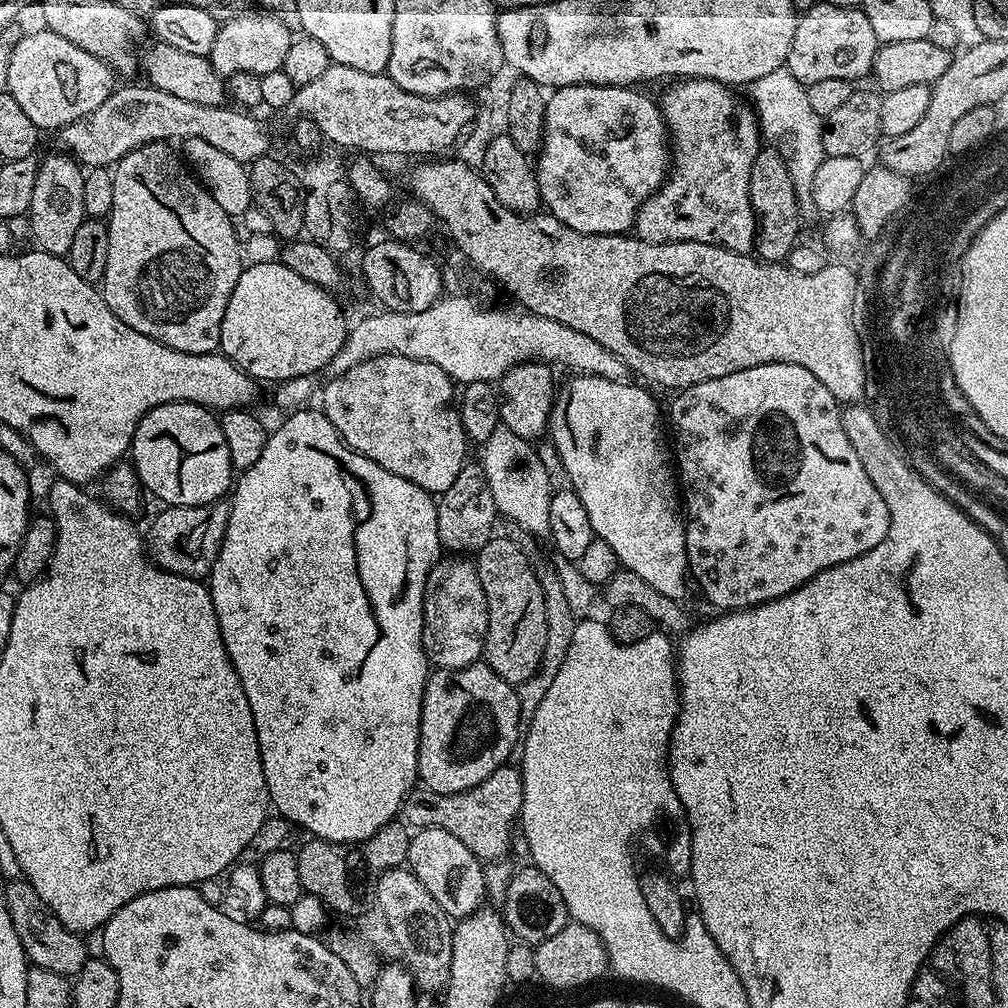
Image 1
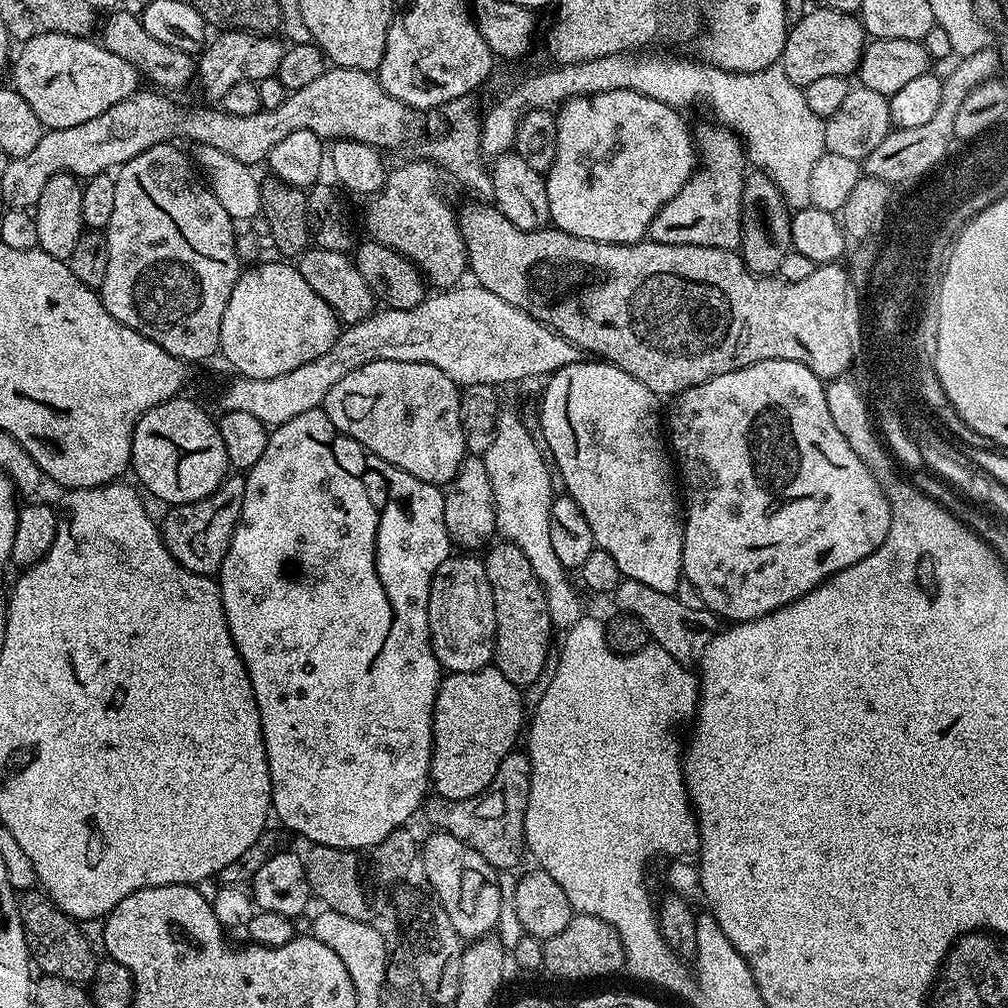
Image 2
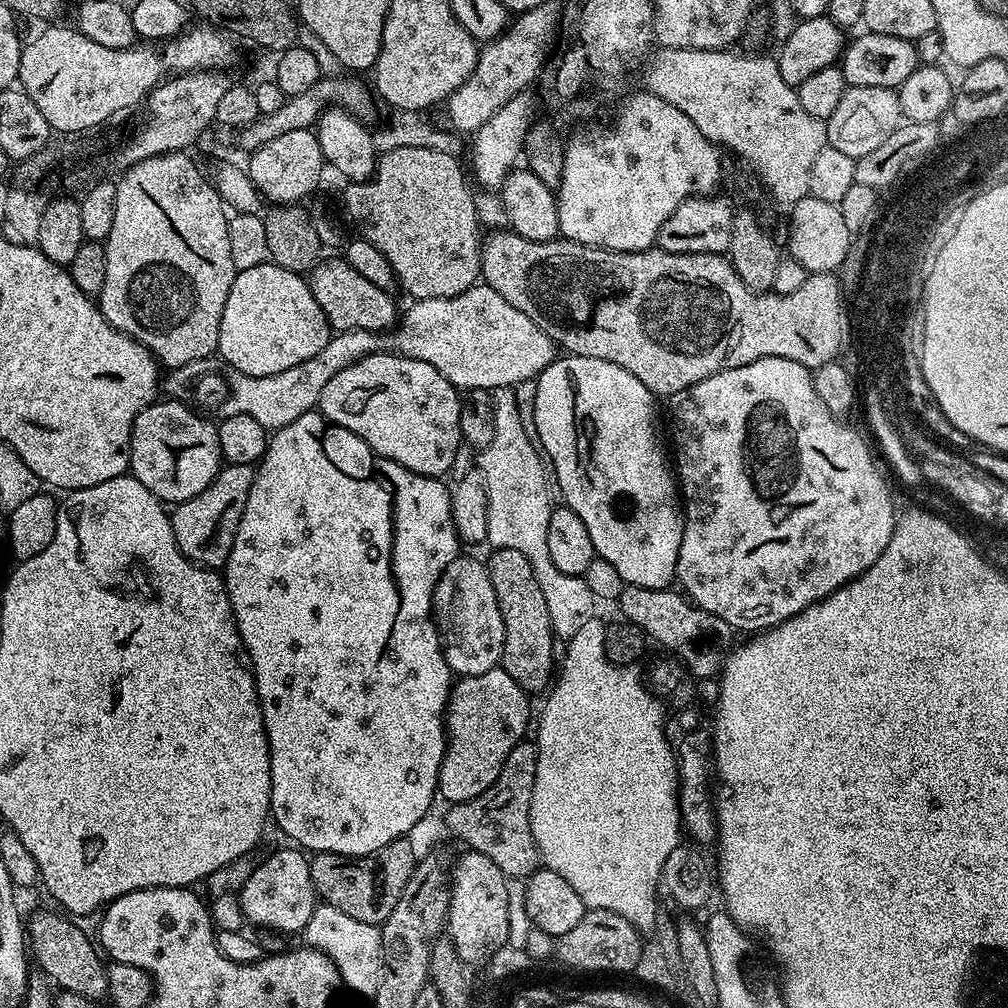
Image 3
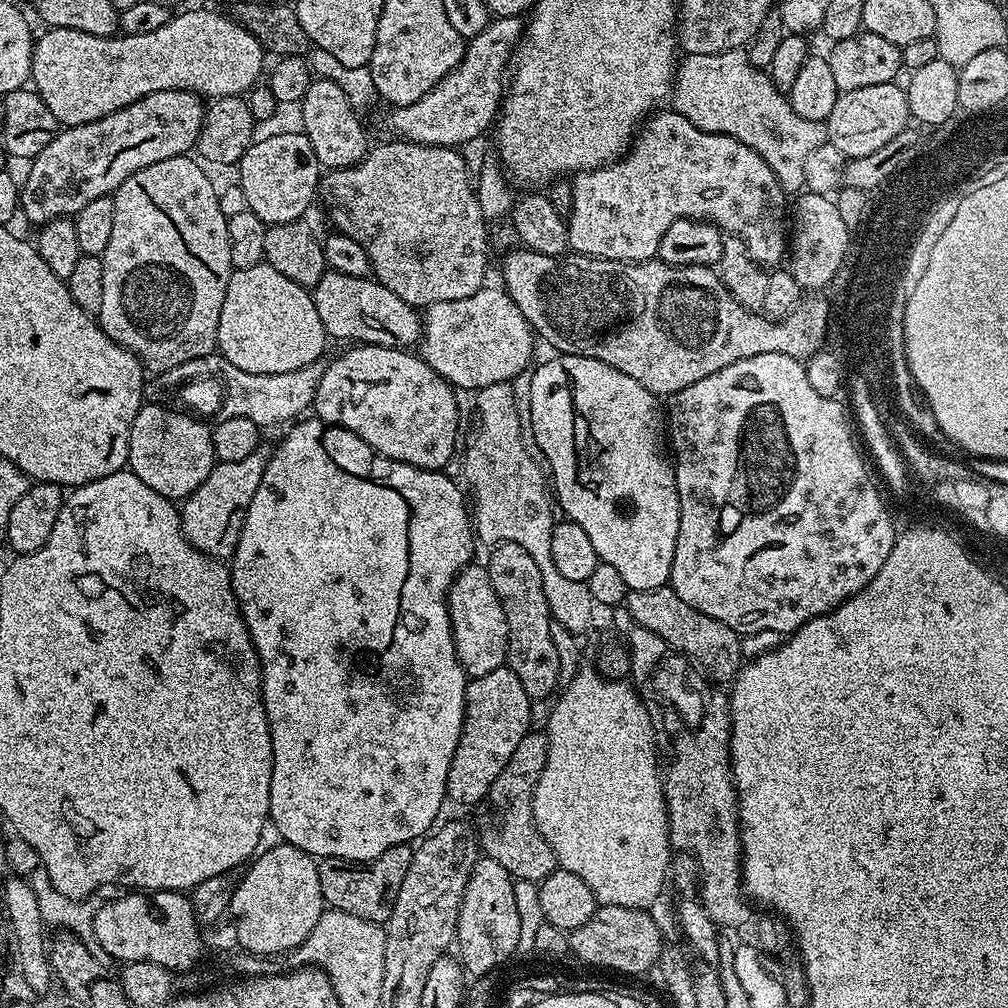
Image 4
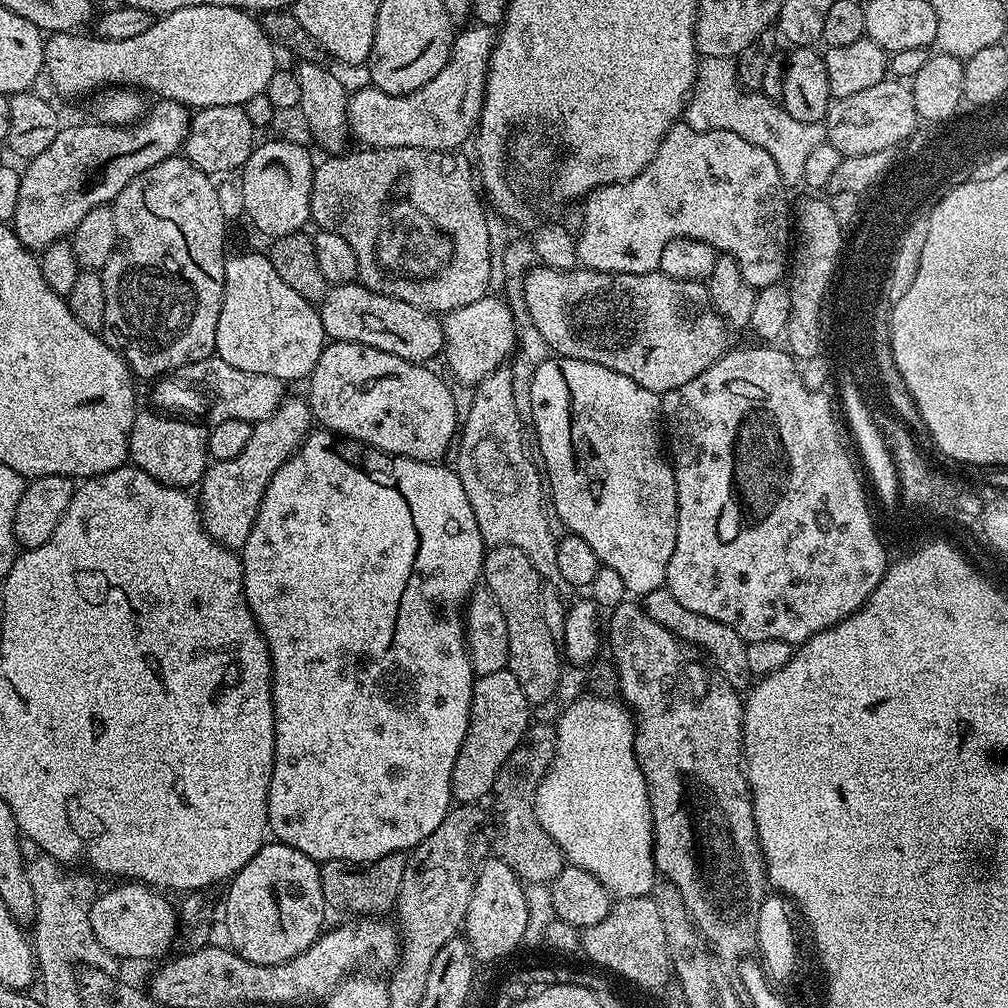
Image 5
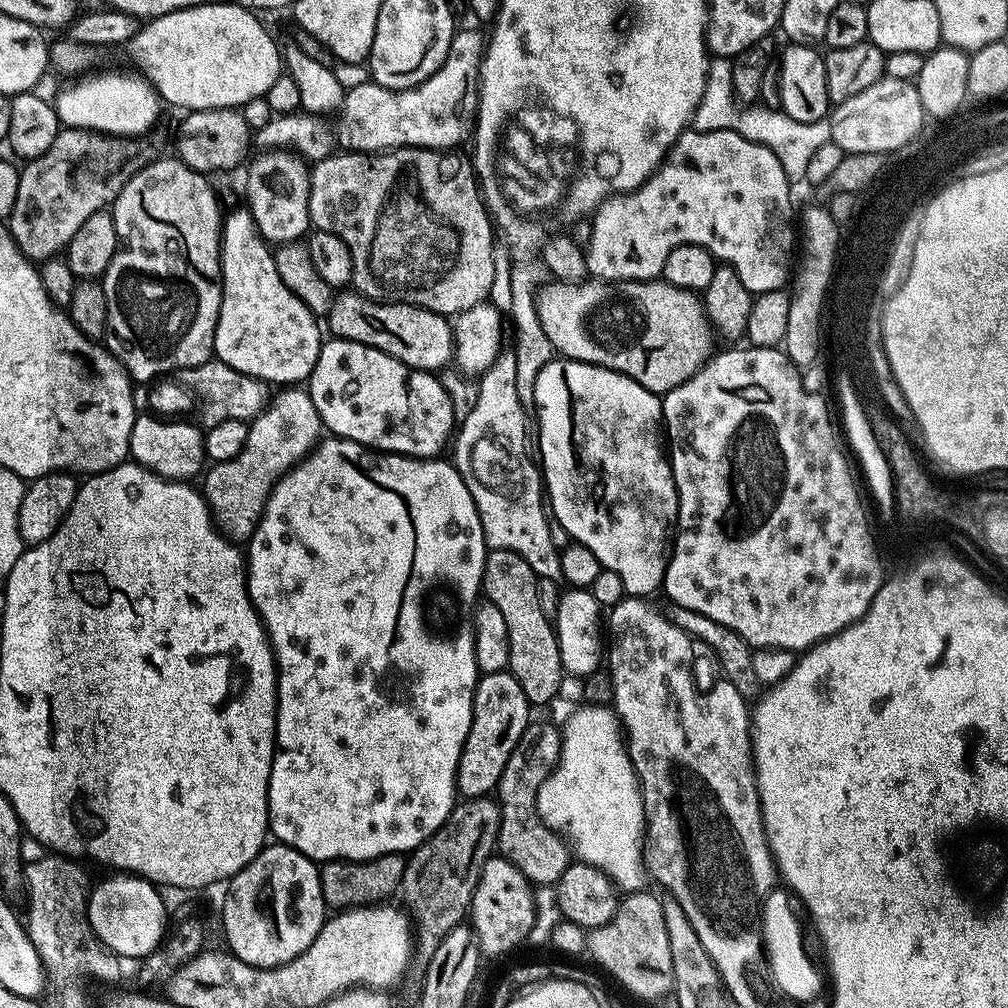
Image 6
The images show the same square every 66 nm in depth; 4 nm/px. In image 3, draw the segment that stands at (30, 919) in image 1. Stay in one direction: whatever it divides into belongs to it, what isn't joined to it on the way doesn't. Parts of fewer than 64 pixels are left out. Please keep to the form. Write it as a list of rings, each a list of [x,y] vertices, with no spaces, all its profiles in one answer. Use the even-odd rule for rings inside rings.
[[[40,912],[32,921],[27,921],[26,940],[35,967],[42,969],[57,989],[73,992],[87,1000],[103,1001],[108,995],[108,969],[93,937],[91,940],[76,925],[79,923],[75,919],[56,912]]]

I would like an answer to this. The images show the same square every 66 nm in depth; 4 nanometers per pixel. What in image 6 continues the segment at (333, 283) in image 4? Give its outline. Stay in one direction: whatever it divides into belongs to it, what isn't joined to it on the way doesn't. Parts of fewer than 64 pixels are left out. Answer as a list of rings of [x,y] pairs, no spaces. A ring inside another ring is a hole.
[[[348,290],[333,299],[326,323],[333,337],[362,342],[390,354],[390,358],[398,358],[398,362],[408,368],[419,368],[421,372],[435,373],[440,370],[436,368],[451,365],[454,360],[454,328],[449,317],[412,304],[382,304],[378,300],[367,300],[355,290]]]

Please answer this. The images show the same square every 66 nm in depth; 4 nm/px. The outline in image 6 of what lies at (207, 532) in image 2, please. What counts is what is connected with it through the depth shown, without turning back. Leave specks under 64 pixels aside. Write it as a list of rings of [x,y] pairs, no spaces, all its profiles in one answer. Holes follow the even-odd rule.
[[[288,386],[277,392],[280,393],[277,396],[275,393],[264,405],[264,410],[259,412],[248,424],[246,446],[242,450],[238,450],[238,454],[234,454],[234,458],[230,458],[226,462],[213,463],[212,469],[209,467],[202,476],[204,499],[208,501],[208,506],[212,509],[219,525],[236,542],[251,540],[254,530],[266,510],[266,502],[277,482],[292,471],[322,440],[320,415],[310,398],[310,394],[300,386]]]

